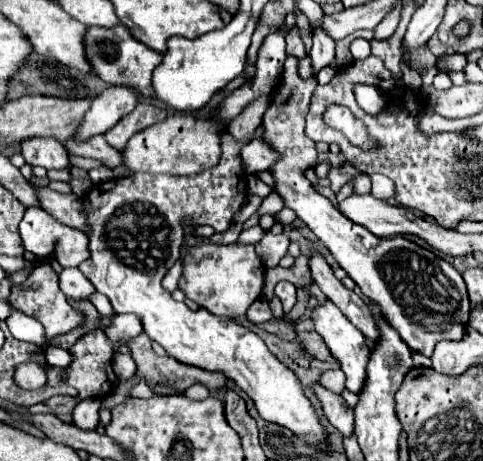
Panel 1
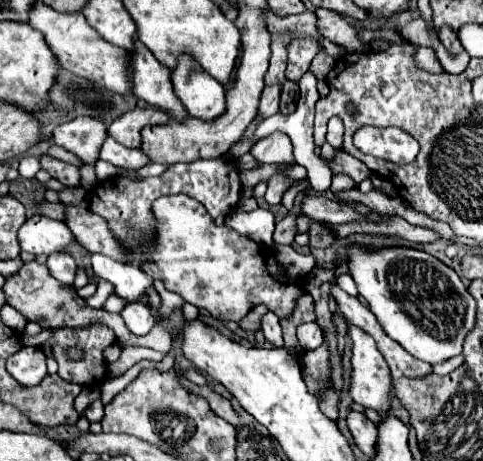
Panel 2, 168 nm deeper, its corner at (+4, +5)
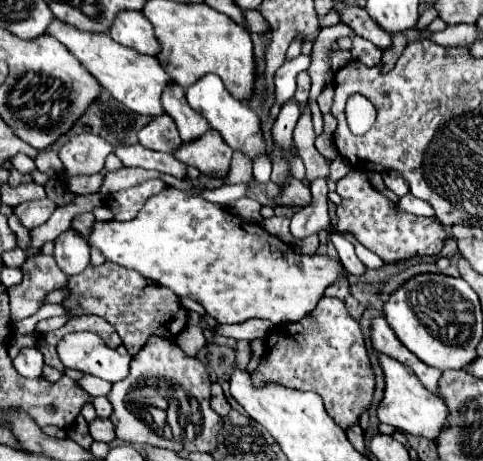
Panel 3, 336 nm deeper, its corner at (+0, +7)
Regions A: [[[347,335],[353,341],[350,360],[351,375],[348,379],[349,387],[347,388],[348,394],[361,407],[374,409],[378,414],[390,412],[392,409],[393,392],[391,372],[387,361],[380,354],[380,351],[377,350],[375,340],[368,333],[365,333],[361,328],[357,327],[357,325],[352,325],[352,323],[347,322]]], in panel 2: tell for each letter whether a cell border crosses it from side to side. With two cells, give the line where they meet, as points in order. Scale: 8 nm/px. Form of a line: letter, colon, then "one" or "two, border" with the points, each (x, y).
A: one

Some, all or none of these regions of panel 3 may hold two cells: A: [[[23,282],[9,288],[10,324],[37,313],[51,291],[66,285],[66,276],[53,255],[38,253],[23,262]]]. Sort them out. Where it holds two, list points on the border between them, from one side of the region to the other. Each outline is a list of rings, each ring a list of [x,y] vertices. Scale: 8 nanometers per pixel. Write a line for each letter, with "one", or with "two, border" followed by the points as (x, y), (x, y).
A: one

